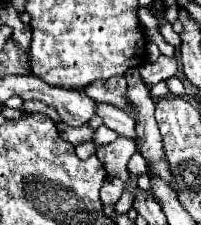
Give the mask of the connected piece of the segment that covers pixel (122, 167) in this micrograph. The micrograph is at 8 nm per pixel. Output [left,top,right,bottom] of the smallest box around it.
[96,136,136,184]

